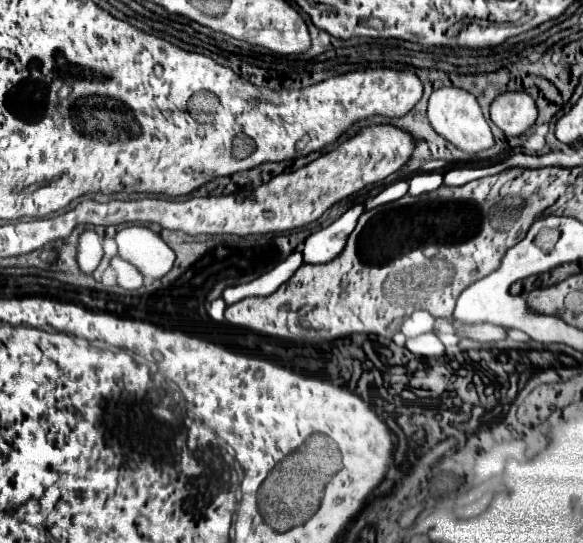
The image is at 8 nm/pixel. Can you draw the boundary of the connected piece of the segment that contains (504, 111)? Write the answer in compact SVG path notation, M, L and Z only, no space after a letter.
M526 91L502 93L490 105L490 119L506 137L520 137L534 125L536 117L536 103Z

